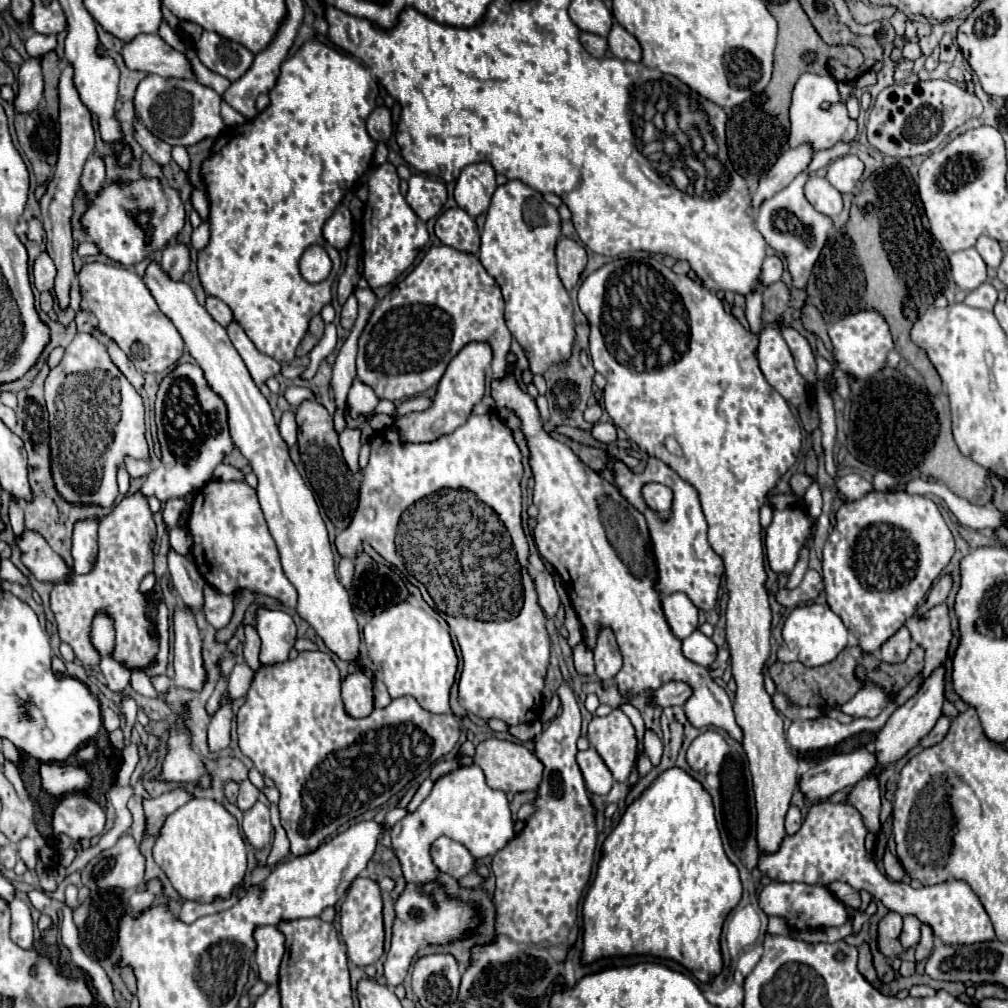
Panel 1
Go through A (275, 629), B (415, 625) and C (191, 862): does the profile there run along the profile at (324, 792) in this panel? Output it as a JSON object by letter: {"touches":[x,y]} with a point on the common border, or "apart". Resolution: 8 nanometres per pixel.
{"A":{"touches":[275,663]},"B":{"touches":[422,706]},"C":"apart"}

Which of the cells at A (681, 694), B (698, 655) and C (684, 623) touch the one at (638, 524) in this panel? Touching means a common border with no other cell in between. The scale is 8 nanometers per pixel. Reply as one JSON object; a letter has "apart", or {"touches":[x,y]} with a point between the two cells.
{"A":{"touches":[683,682]},"B":{"touches":[689,659]},"C":{"touches":[667,620]}}

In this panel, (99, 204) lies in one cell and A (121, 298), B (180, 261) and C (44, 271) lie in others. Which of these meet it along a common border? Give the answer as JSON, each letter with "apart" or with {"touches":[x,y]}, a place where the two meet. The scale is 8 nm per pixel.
{"A":{"touches":[123,264]},"B":{"touches":[165,245]},"C":"apart"}

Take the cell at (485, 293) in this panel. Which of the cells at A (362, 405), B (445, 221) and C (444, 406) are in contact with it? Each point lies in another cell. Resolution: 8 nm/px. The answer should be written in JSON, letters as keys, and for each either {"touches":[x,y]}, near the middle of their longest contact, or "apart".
{"A":{"touches":[369,387]},"B":{"touches":[458,250]},"C":{"touches":[457,353]}}

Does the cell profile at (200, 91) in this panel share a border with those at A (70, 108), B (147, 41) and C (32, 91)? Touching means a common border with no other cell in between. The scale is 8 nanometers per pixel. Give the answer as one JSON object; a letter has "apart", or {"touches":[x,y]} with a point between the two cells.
{"A":"apart","B":{"touches":[170,77]},"C":"apart"}

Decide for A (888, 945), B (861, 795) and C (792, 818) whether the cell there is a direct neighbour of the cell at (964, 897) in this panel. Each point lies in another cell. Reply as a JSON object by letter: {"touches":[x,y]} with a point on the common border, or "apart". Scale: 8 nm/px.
{"A":{"touches":[897,912]},"B":{"touches":[863,822]},"C":{"touches":[798,828]}}

